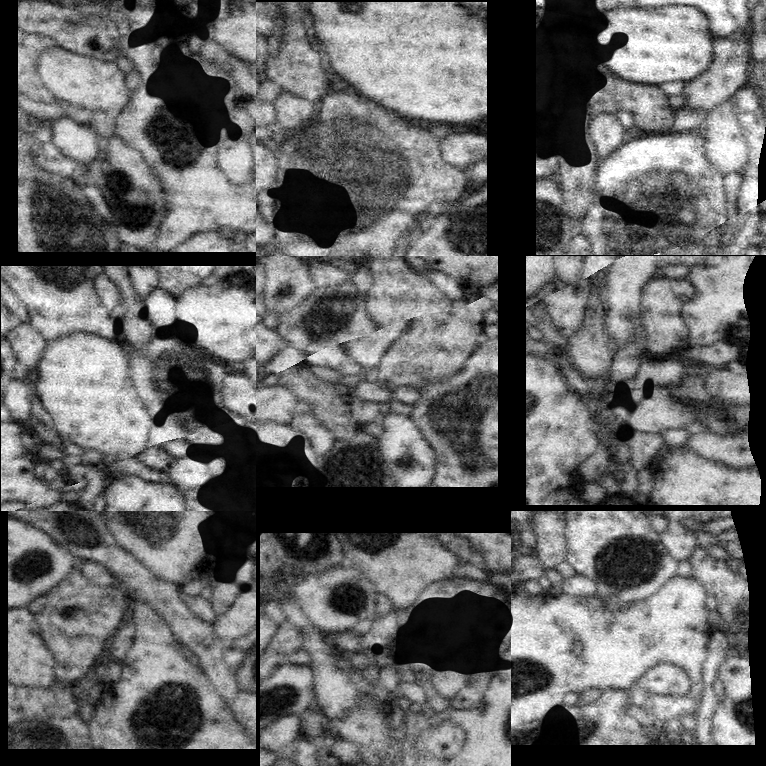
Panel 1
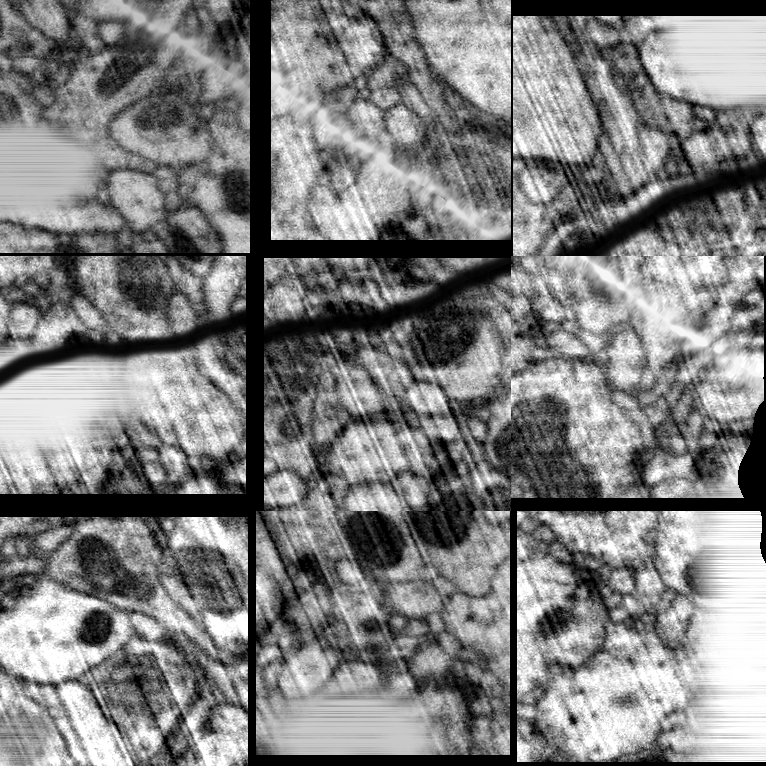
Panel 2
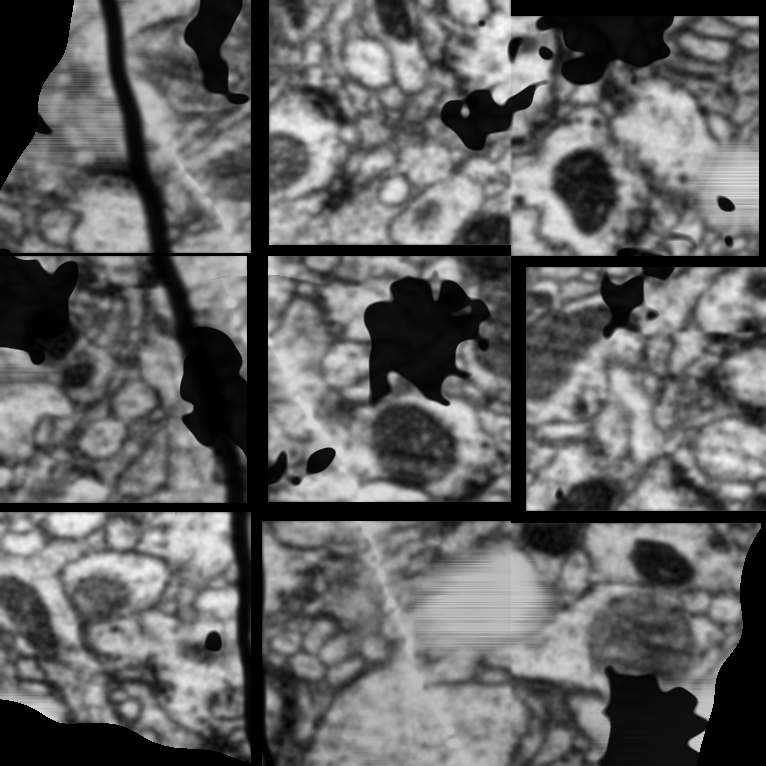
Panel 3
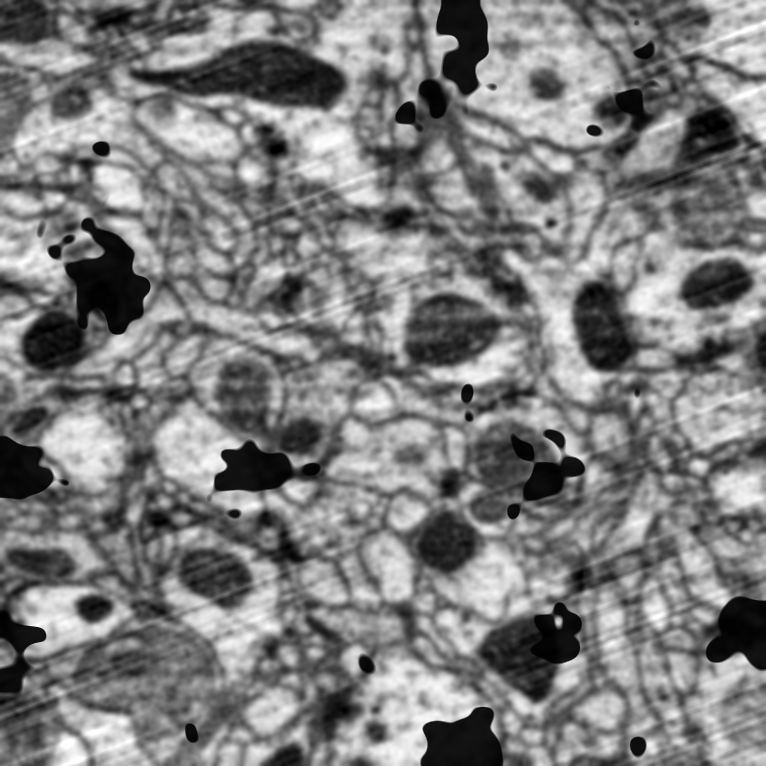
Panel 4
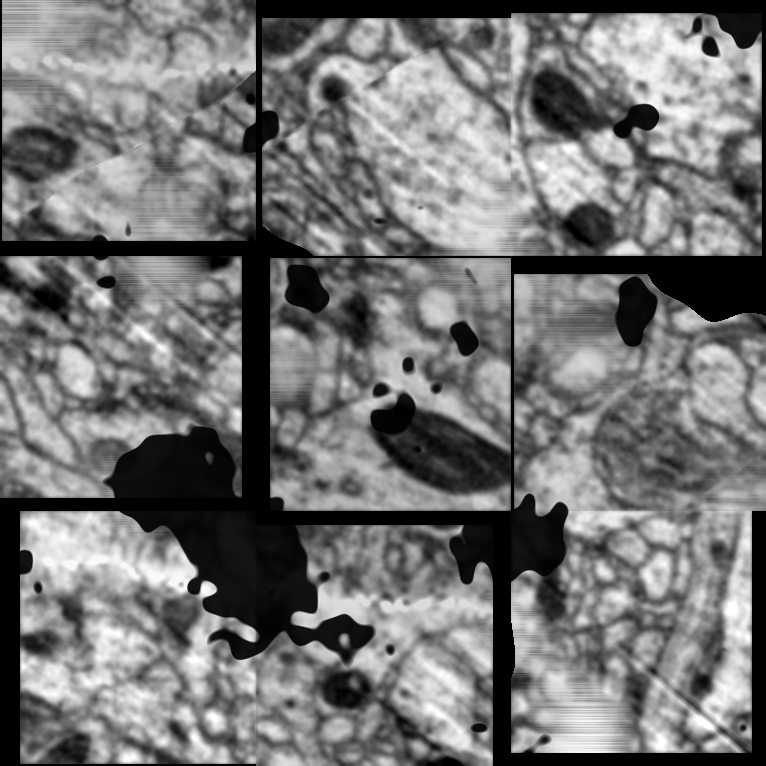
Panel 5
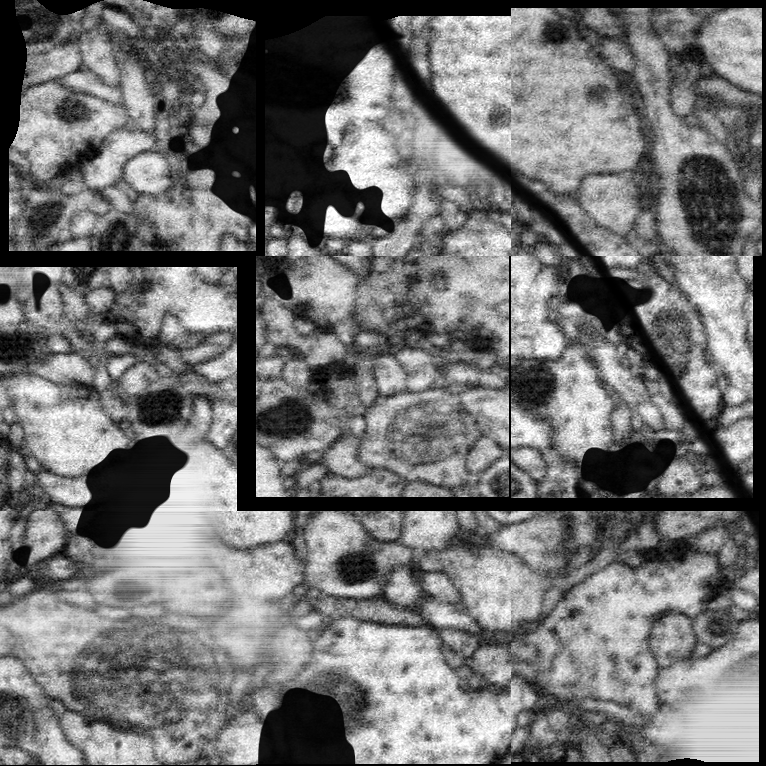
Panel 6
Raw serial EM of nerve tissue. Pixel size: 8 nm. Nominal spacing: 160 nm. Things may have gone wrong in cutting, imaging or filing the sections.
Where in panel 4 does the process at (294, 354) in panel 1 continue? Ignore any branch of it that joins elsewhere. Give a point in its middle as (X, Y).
(456, 445)

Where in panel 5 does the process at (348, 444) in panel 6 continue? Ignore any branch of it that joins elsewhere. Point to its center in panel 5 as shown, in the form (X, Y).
(187, 46)

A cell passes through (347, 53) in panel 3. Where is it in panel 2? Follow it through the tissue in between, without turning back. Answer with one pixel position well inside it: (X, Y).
(303, 675)

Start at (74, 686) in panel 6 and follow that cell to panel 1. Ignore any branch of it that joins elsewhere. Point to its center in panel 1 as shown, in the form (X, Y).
(76, 620)

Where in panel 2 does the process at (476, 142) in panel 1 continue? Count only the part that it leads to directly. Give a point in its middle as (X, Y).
(539, 186)

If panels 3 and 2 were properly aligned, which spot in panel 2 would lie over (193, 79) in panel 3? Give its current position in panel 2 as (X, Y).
(143, 663)

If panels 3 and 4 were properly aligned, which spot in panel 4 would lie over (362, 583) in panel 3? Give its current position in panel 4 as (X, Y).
(431, 191)

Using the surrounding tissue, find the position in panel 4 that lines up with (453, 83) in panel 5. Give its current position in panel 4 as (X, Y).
(533, 124)

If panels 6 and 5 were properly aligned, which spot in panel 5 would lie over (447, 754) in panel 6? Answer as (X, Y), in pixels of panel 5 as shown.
(663, 27)

